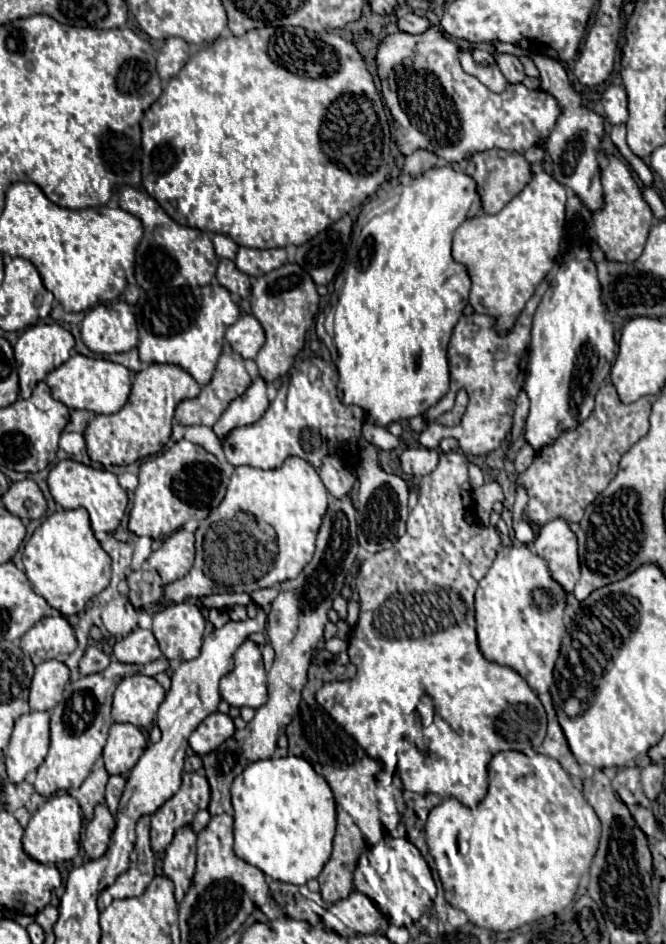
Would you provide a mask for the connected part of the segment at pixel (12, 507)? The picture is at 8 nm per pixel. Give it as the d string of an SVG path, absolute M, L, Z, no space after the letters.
M30 478L12 484L2 496L2 502L8 512L16 514L22 520L38 520L46 512L44 494L38 488L38 484Z

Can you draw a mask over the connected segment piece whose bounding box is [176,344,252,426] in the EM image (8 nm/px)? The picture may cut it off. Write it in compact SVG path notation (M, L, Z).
M226 344L218 358L216 372L214 372L212 380L206 386L202 386L200 396L194 400L184 400L176 406L176 422L180 426L214 426L218 422L218 418L224 414L224 410L228 408L228 404L234 398L238 398L240 394L244 394L244 390L248 390L250 384L252 384L252 378L248 376L246 368L244 368L244 358L240 358L240 354L236 354Z

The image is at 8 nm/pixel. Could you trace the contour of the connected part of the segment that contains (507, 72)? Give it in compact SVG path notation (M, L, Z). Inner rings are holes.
M496 52L494 58L496 58L498 68L502 70L502 74L506 76L506 80L510 84L518 84L518 82L522 82L526 78L524 66L522 66L522 62L516 56L508 56L508 54L498 54Z

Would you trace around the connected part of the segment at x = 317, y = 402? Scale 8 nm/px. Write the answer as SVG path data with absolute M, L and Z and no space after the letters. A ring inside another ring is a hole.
M318 356L296 360L294 366L290 368L288 386L282 386L278 390L276 400L270 402L264 416L252 426L232 430L228 434L228 438L222 440L222 448L224 448L224 454L226 454L228 462L234 464L234 466L246 464L246 466L262 468L262 470L276 470L284 464L286 458L298 456L298 458L304 458L306 462L310 462L316 470L320 470L324 458L328 454L336 454L348 468L354 468L358 464L356 458L358 458L358 452L360 452L360 438L362 438L362 424L364 424L364 422L360 422L360 412L364 412L364 410L358 408L358 406L342 404L342 400L338 398L336 382L338 382L338 372L336 372L332 362L324 362Z

